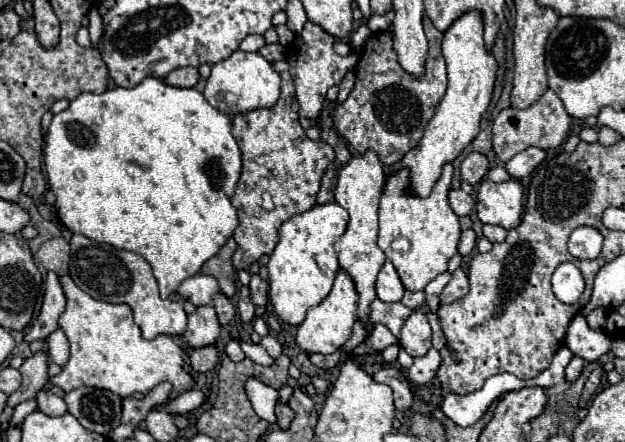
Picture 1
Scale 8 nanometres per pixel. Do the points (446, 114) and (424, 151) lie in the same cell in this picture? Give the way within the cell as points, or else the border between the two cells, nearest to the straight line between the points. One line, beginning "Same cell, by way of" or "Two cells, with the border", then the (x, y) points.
Same cell, by way of (446, 142)

